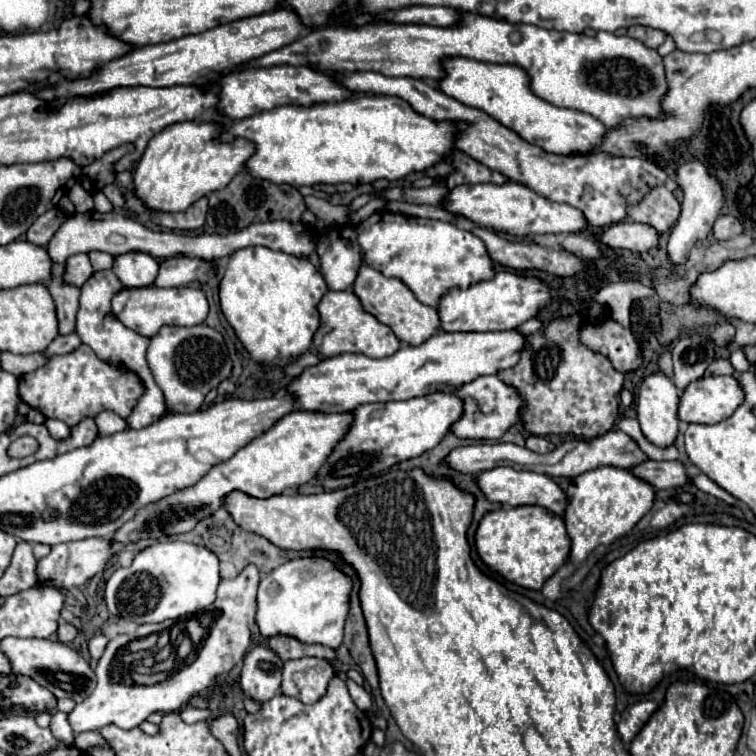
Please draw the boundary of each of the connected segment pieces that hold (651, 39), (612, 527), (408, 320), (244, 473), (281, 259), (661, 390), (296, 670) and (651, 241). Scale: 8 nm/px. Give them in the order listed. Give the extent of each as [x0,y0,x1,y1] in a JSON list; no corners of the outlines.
[[627,26,667,48],[563,466,655,564],[353,266,441,346],[113,410,353,544],[219,246,327,370],[637,372,679,448],[281,658,333,704],[599,222,661,252]]

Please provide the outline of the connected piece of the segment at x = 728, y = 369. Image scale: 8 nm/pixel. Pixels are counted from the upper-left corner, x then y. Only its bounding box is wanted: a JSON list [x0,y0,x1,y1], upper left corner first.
[707,360,733,376]

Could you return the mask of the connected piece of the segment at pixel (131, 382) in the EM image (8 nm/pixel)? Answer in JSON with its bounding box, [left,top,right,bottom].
[19,344,145,426]

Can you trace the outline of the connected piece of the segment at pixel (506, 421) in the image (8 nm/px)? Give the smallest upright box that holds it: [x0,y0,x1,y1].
[451,376,525,440]

